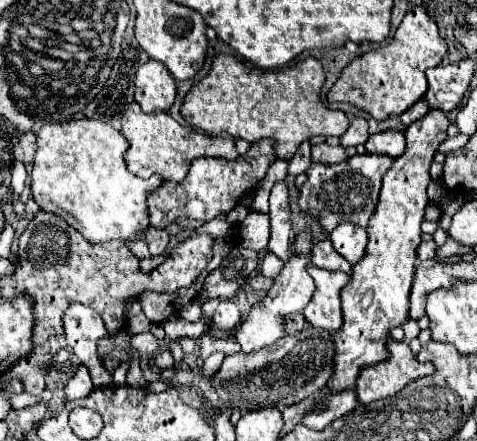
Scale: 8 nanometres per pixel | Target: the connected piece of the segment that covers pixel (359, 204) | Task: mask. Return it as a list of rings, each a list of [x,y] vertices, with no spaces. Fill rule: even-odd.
[[[369,153],[355,155],[349,161],[337,165],[311,163],[311,167],[307,169],[307,181],[301,187],[299,205],[305,213],[317,217],[327,231],[333,231],[341,221],[351,221],[365,227],[379,199],[381,179],[385,171],[391,167],[391,163],[393,159],[387,155],[369,155]]]

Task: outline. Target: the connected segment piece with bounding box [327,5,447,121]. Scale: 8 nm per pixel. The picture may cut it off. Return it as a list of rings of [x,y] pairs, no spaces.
[[[417,5],[411,7],[407,11],[407,15],[403,17],[401,25],[397,27],[395,35],[391,41],[379,45],[373,51],[367,51],[359,57],[355,57],[343,71],[343,75],[337,79],[337,83],[331,87],[331,91],[327,93],[329,101],[345,101],[351,105],[357,105],[359,109],[367,111],[375,121],[385,121],[389,117],[399,117],[403,111],[407,111],[415,101],[419,101],[423,97],[423,93],[427,91],[427,79],[425,79],[425,71],[429,67],[437,67],[443,59],[443,55],[447,53],[447,43],[441,39],[435,21],[427,15],[425,7]]]

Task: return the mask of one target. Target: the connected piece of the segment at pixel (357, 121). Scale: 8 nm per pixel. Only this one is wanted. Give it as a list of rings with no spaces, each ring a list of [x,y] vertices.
[[[355,117],[349,125],[349,129],[339,137],[341,139],[341,145],[343,147],[351,147],[351,145],[361,145],[365,143],[369,137],[369,131],[367,131],[367,121],[363,117]]]

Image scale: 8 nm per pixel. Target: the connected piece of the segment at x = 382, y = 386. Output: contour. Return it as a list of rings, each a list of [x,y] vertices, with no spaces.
[[[389,341],[387,349],[391,357],[385,363],[363,369],[357,379],[355,393],[365,405],[377,399],[387,399],[389,395],[393,397],[411,381],[435,373],[433,363],[419,363],[405,341]]]

